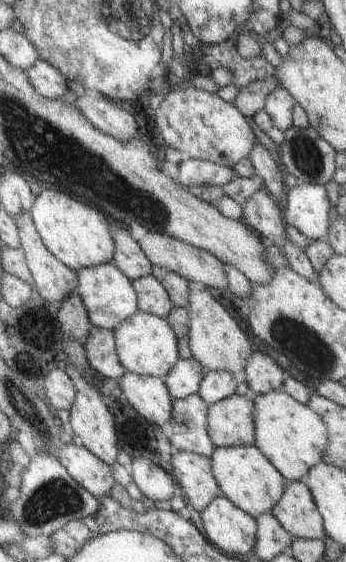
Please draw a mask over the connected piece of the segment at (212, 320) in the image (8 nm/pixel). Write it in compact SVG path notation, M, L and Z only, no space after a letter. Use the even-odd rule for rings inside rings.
M188 281L187 309L190 314L188 345L192 357L201 364L204 372L227 371L237 374L243 371L247 359L253 353L251 342L225 307L211 295L209 289L197 288L192 281Z

